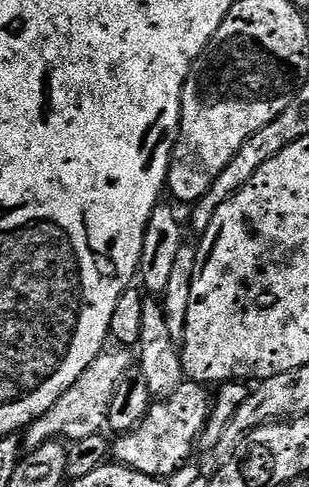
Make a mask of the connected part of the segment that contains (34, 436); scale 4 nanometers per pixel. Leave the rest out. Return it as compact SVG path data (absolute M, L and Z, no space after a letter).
M104 352L95 358L93 364L89 364L89 368L84 374L60 396L57 404L53 404L53 408L49 408L49 412L45 412L40 418L36 418L30 426L26 427L21 442L27 450L35 450L41 444L59 439L74 444L100 433L107 426L109 404L113 400L117 384L122 378L127 377L133 366L132 355L131 358L127 355L130 353L115 353L119 354Z

